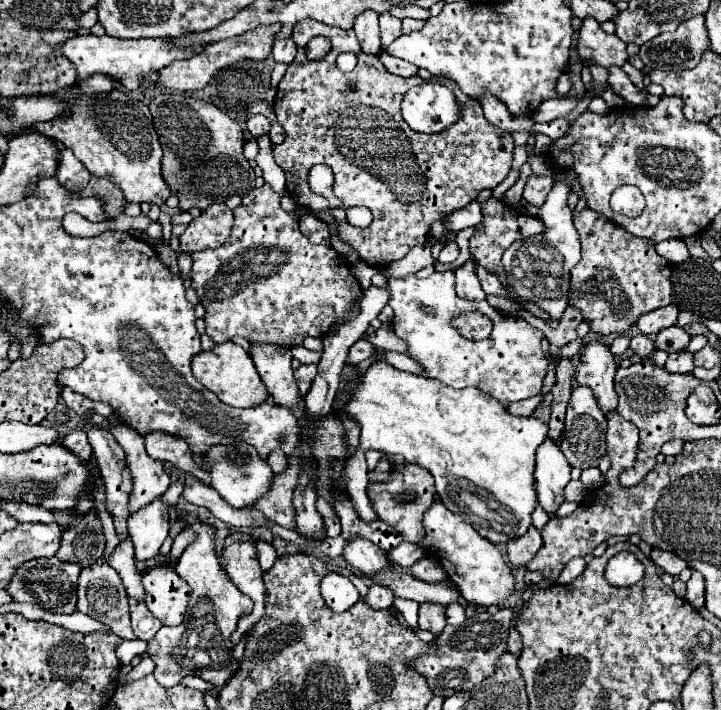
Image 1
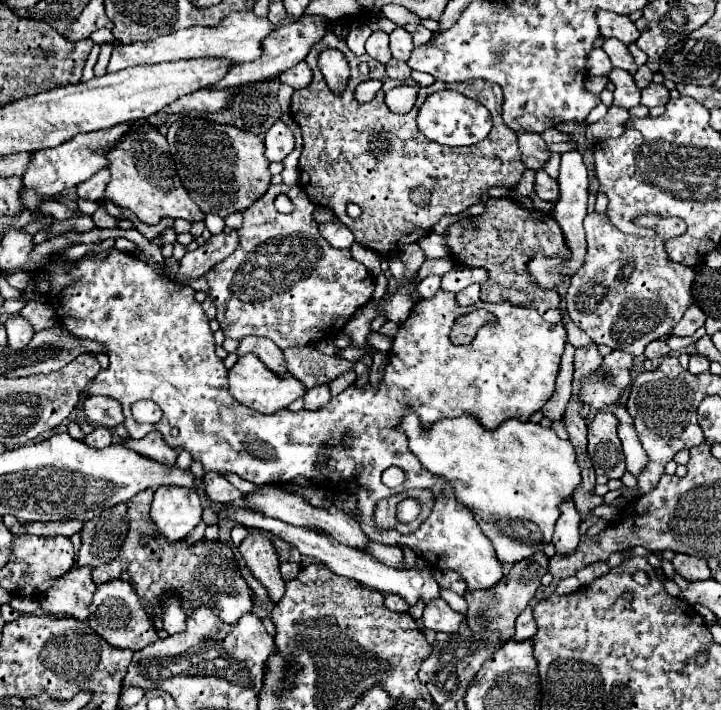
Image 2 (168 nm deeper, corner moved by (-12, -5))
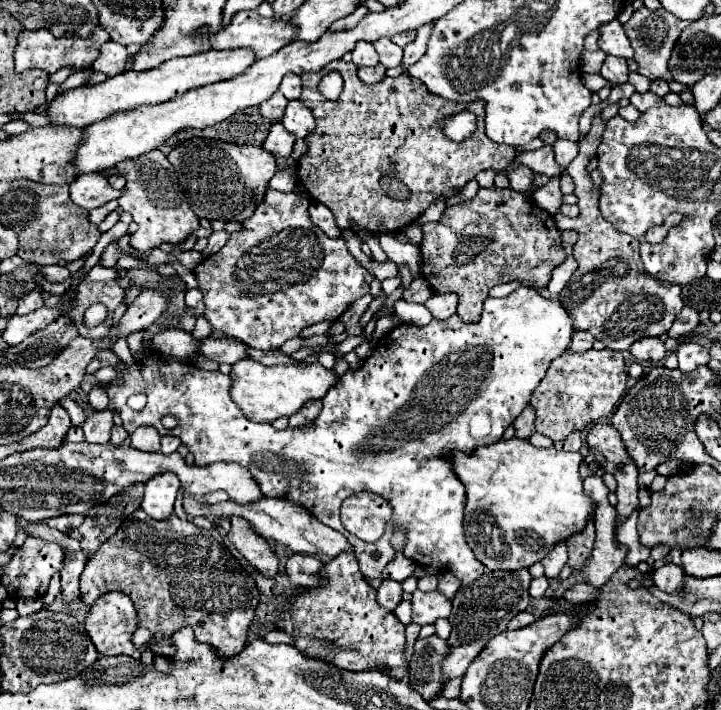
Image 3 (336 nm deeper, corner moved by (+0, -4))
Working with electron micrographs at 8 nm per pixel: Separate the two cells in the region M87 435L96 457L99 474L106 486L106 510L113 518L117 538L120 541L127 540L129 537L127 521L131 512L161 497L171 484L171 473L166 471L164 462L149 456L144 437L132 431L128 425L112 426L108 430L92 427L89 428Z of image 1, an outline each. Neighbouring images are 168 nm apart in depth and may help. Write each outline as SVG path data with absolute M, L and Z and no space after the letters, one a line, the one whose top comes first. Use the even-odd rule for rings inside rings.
M125 424L112 426L108 432L122 447L128 469L133 476L130 512L143 508L150 504L151 500L161 497L171 484L171 473L166 471L164 462L149 456L144 437Z
M92 427L89 428L87 435L90 445L92 445L93 454L96 457L98 470L100 471L99 474L101 474L104 486L106 486L106 510L110 512L109 514L111 514L113 518L117 538L119 538L120 541L127 540L129 537L127 521L131 514L129 501L133 490L133 476L130 473L130 469L128 469L124 451L122 447L120 447L120 444L113 439L112 435L109 435L107 429Z

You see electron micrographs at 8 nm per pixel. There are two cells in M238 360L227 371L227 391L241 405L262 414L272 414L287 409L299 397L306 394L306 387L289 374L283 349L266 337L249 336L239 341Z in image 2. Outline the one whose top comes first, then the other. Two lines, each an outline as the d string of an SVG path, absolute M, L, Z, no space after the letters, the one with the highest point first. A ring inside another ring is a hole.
M249 336L244 337L244 339L239 342L240 344L237 348L238 356L244 356L250 352L254 353L254 355L257 355L260 361L262 361L270 371L276 373L276 375L285 376L289 374L284 350L274 344L274 341L271 341L271 339Z
M254 353L239 356L234 367L227 371L227 391L241 405L262 414L272 414L287 409L299 397L306 394L306 387L291 374L276 375Z

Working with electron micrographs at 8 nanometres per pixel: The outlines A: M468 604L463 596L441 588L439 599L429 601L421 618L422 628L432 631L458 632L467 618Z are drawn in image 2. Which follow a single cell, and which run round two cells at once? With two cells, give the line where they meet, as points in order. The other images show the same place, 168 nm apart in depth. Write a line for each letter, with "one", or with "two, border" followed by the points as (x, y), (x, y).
A: two, border (440, 598), (452, 608), (464, 618)

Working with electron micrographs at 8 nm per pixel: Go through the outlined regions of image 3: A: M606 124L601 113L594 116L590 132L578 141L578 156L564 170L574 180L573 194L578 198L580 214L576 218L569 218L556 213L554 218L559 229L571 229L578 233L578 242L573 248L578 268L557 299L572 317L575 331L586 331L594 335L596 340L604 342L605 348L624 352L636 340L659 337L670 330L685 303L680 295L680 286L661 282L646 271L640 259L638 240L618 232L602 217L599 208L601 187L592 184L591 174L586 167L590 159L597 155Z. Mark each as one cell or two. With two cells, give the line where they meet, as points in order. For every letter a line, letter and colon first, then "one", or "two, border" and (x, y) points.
A: one

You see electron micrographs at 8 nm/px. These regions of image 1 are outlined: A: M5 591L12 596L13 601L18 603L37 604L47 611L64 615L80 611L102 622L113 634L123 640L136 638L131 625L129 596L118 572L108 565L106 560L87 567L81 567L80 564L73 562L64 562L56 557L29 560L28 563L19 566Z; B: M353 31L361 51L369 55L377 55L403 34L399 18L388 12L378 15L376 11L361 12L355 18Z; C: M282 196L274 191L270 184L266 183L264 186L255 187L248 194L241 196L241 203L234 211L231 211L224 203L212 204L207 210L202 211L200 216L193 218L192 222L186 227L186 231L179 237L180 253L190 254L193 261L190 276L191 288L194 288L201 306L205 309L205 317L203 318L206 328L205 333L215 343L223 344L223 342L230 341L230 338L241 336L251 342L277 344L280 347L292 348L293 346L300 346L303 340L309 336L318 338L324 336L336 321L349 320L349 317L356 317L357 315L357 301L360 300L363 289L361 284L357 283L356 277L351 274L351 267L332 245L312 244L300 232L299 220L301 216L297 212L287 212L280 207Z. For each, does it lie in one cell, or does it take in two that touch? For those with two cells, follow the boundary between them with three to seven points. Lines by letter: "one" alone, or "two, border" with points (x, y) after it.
A: two, border (83, 567), (76, 585), (76, 610)
B: two, border (379, 15), (378, 30), (380, 45), (383, 48)
C: two, border (233, 211), (232, 226), (227, 239), (216, 248), (196, 251), (191, 255)

